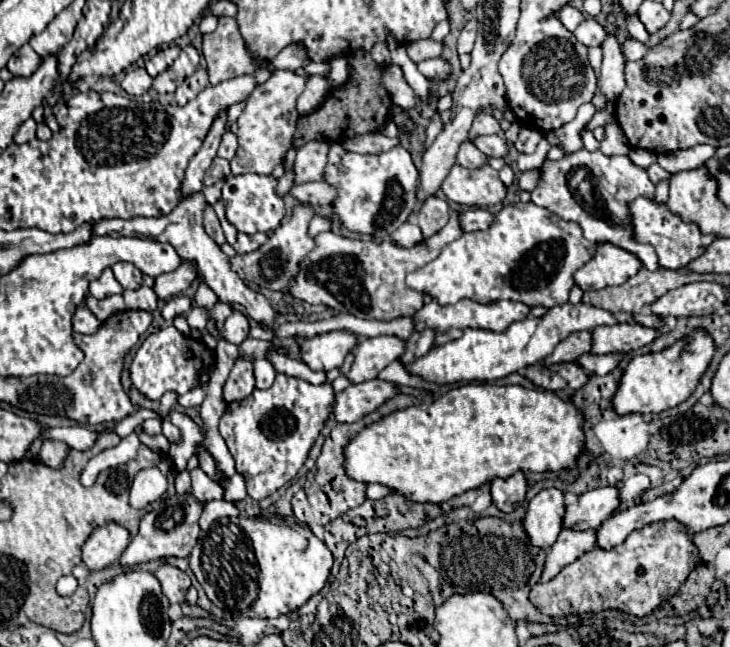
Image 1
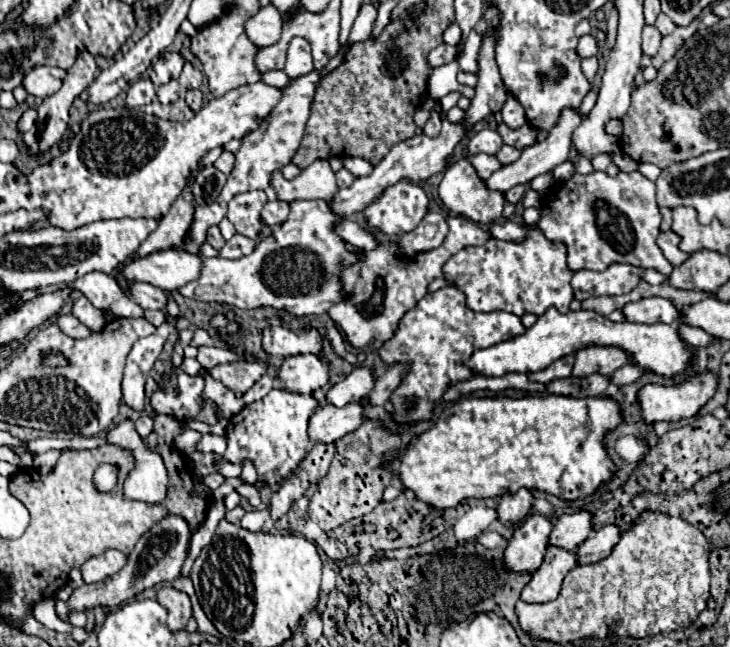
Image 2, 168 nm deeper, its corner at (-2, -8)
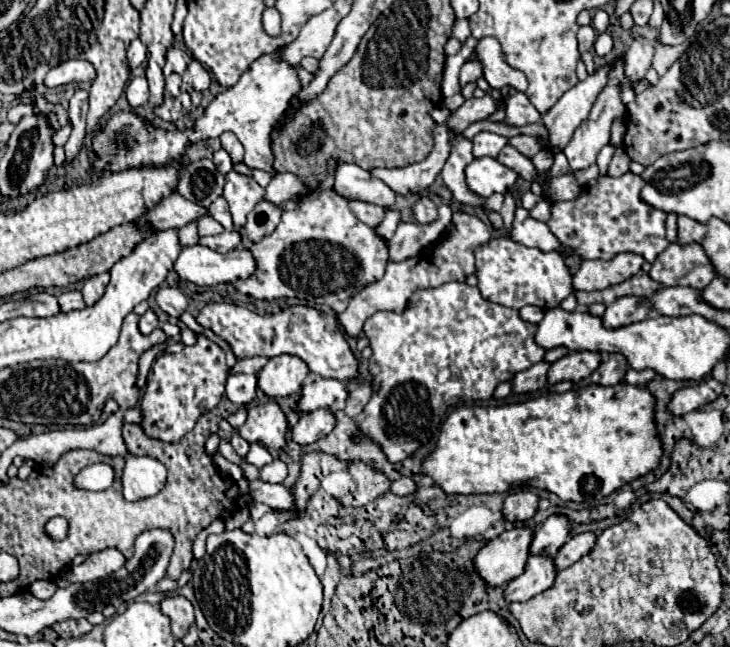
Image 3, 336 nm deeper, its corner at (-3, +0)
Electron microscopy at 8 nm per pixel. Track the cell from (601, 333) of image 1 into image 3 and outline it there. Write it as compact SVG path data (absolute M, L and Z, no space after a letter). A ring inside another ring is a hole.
M599 352L567 354L567 356L563 356L561 360L557 360L549 366L549 384L557 384L557 382L563 382L563 380L579 382L579 380L587 378L597 368L599 362L601 362Z

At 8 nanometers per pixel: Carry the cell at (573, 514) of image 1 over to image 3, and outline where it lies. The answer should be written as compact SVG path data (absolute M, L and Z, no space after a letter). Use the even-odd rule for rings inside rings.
M549 516L541 526L533 532L533 542L529 546L529 554L549 554L551 558L559 552L569 536L569 520L567 516Z

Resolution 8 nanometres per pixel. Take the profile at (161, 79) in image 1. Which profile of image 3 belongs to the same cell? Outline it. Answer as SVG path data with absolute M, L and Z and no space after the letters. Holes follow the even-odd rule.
M172 73L165 78L165 89L172 97L177 97L181 94L180 84L181 76L177 73Z

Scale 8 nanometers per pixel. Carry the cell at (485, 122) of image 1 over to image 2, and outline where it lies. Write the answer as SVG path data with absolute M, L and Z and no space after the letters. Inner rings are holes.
M478 130L472 134L470 142L468 142L468 150L470 154L478 154L478 152L486 152L486 154L496 154L498 148L502 146L502 138L496 130Z

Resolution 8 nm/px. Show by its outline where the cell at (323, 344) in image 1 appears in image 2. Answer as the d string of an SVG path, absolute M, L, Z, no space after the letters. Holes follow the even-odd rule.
M316 354L288 356L278 372L284 388L298 394L312 394L330 378L328 362L324 362Z

